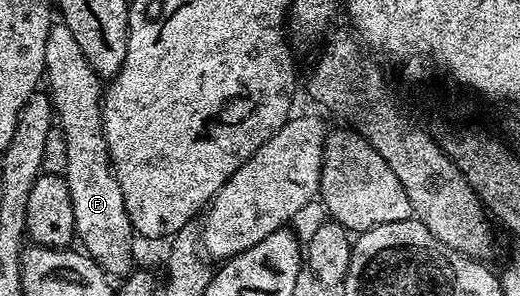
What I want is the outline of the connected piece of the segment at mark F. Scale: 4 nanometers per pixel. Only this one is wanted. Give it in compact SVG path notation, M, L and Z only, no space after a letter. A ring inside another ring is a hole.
M62 23L53 24L47 35L44 80L47 85L49 81L47 92L49 100L53 102L59 133L61 129L65 136L63 176L71 191L71 203L77 224L76 236L85 244L82 245L84 252L88 253L106 274L125 277L133 269L132 241L135 234L105 142L101 118L103 81L87 61L87 56L83 55L83 50L71 35L71 31Z

